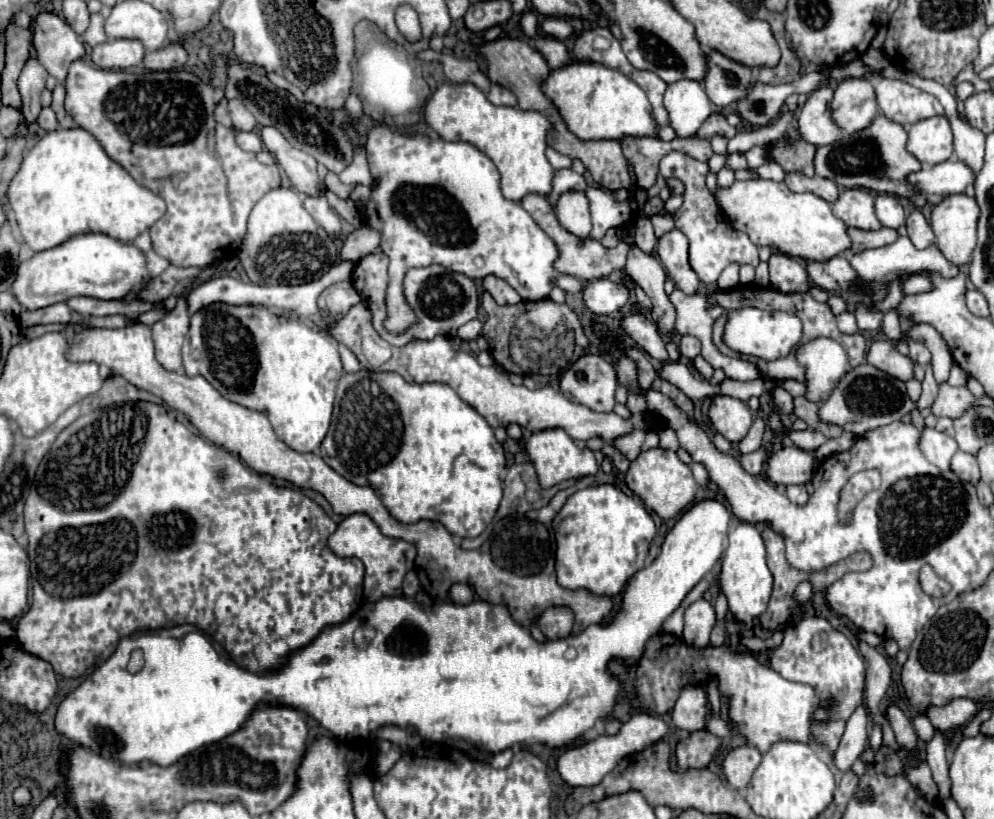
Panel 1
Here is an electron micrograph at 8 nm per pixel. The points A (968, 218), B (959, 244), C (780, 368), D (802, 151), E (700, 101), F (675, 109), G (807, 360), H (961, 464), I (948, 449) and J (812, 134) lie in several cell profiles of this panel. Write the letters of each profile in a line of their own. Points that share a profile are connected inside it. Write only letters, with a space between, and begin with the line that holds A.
A B
C
D
E F
G
H
I
J

